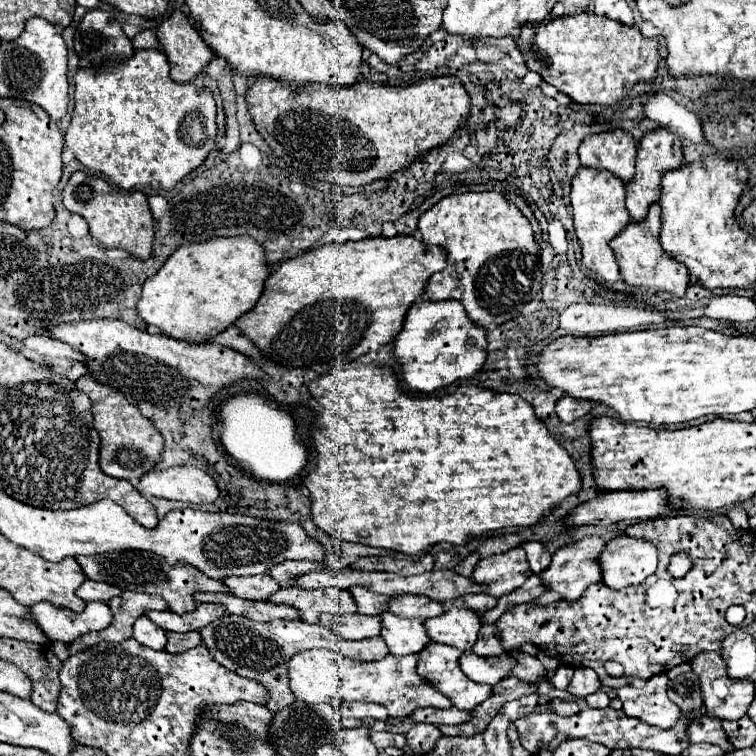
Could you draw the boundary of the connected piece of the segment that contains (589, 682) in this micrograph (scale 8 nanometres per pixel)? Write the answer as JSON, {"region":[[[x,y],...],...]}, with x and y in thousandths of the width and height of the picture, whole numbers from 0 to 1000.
{"region":[[[763,882],[750,914],[758,922],[776,922],[779,917],[787,917],[792,909],[795,909],[795,903],[792,903],[792,896],[790,896],[790,890],[784,885]]]}

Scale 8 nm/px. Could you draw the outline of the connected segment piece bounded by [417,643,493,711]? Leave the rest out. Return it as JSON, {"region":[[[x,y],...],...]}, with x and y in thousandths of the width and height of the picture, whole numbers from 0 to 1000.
{"region":[[[567,851],[560,861],[554,861],[554,874],[552,874],[552,893],[557,893],[557,898],[562,898],[570,909],[578,909],[578,914],[583,914],[604,938],[612,940],[623,940],[626,935],[631,935],[636,927],[642,927],[652,909],[647,906],[636,906],[636,903],[626,903],[607,882],[607,869],[610,861],[604,861],[602,856],[589,856],[589,853],[578,853],[578,851]]]}

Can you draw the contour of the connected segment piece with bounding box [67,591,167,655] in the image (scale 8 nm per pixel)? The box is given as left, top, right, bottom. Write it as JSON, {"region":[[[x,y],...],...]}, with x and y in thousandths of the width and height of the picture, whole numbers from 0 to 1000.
{"region":[[[163,782],[160,787],[149,790],[144,795],[144,806],[149,808],[149,824],[136,832],[136,835],[128,835],[128,837],[115,837],[110,843],[104,843],[102,848],[97,848],[89,858],[91,858],[91,866],[118,856],[118,853],[126,853],[131,848],[163,848],[163,845],[171,845],[173,843],[173,832],[176,832],[176,824],[181,821],[184,813],[205,806],[205,808],[218,808],[221,806],[221,798],[208,790],[208,787],[197,787],[197,784],[176,784],[176,782]]]}

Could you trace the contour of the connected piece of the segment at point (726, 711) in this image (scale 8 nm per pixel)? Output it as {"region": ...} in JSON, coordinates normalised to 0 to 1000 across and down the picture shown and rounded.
{"region":[[[933,861],[933,864],[922,866],[919,872],[914,872],[914,882],[917,882],[917,890],[927,901],[927,919],[930,919],[930,933],[935,938],[935,946],[948,948],[948,951],[978,951],[988,943],[988,938],[996,927],[996,917],[999,917],[996,906],[999,903],[991,898],[985,898],[985,901],[964,898],[962,888],[959,888],[959,877],[951,864]]]}

